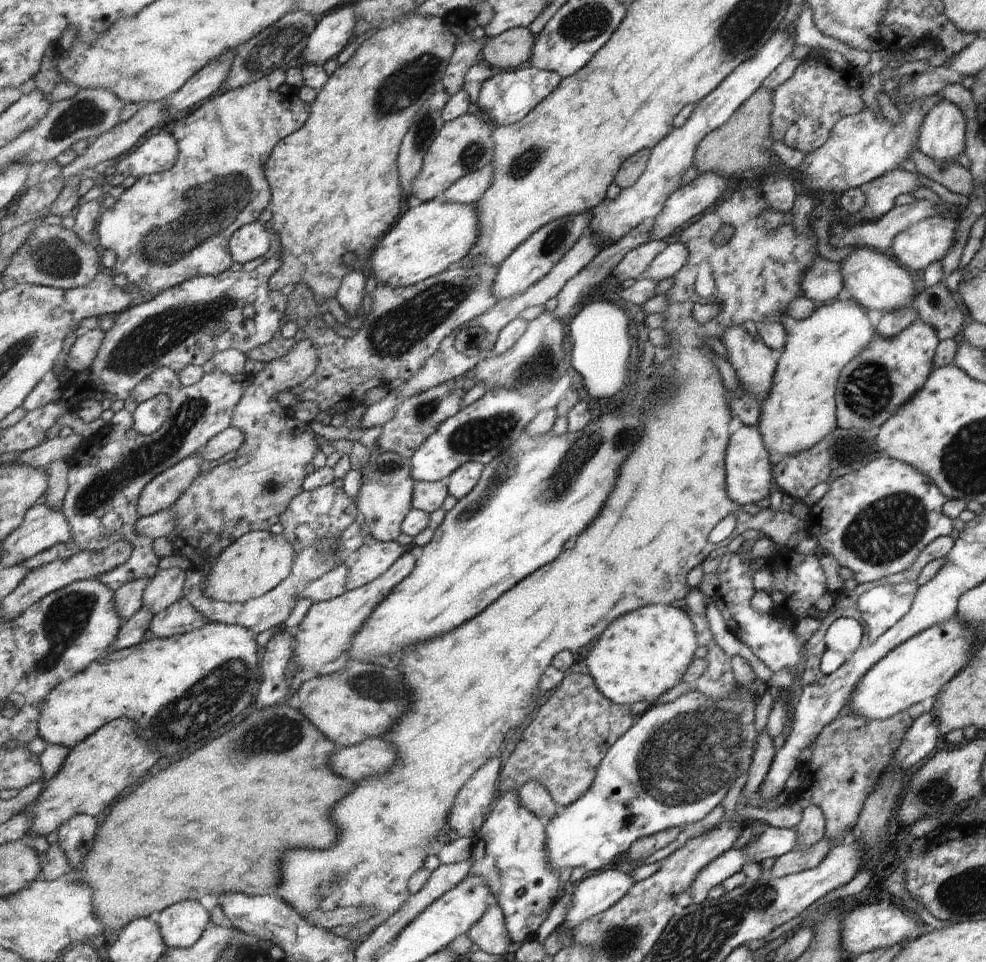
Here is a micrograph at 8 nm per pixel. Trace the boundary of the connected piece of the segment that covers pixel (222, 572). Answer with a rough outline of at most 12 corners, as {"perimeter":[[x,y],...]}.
{"perimeter":[[251,531],[205,574],[213,600],[244,603],[289,578],[284,534]]}

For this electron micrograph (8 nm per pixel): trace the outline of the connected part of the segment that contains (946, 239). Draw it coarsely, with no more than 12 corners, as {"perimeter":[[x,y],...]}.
{"perimeter":[[939,215],[898,232],[890,252],[906,269],[939,262],[956,222]]}

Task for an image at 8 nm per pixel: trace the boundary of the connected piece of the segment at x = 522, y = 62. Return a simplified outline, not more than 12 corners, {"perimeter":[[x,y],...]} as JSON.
{"perimeter":[[529,28],[490,37],[482,60],[496,70],[530,65]]}

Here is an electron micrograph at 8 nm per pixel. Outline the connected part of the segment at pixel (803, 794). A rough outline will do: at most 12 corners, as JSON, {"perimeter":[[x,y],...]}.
{"perimeter":[[843,711],[787,803],[817,805],[831,848],[913,721]]}

